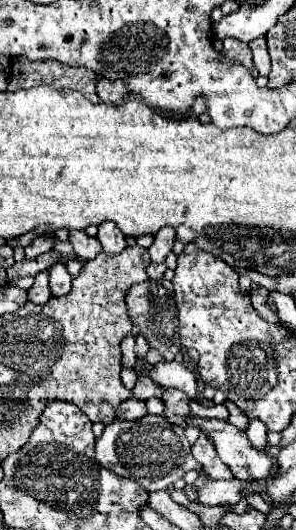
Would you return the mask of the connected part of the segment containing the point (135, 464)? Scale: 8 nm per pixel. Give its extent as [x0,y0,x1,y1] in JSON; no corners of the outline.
[95,415,201,491]

